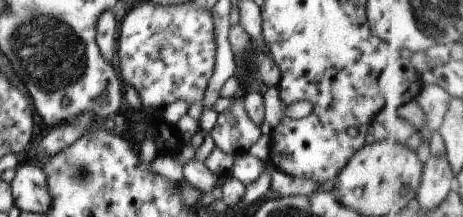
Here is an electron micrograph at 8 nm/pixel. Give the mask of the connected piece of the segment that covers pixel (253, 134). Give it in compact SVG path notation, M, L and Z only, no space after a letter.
M239 93L233 96L235 99L224 111L217 114L216 122L210 131L214 147L219 148L223 153L235 155L247 151L251 145L259 139L260 126L255 125L245 113L242 96Z

